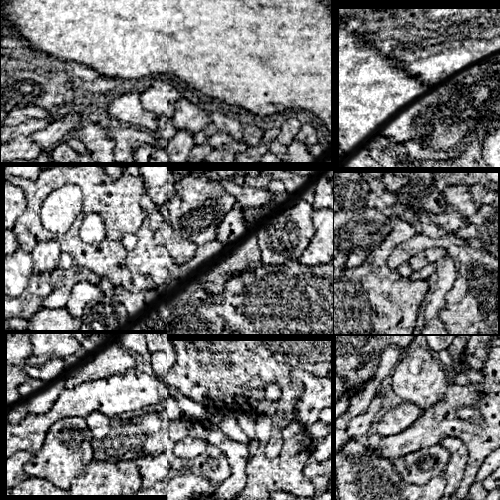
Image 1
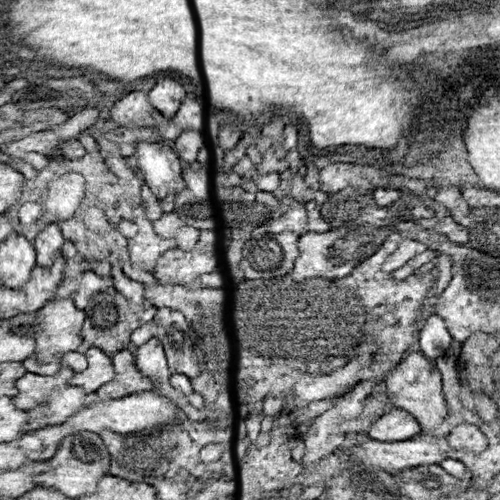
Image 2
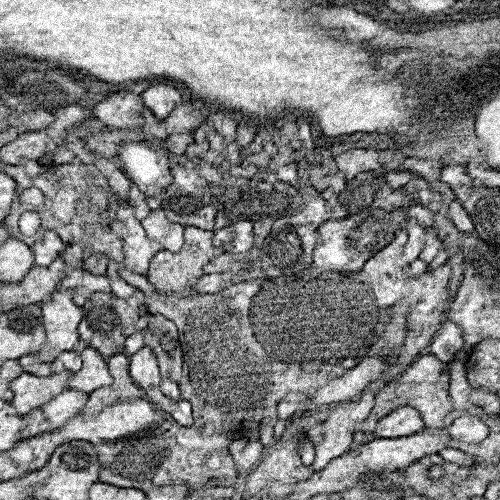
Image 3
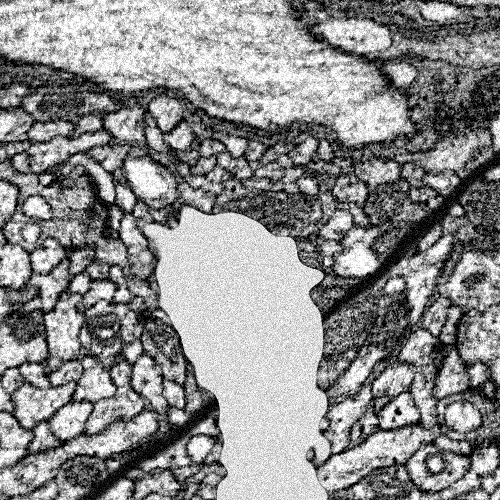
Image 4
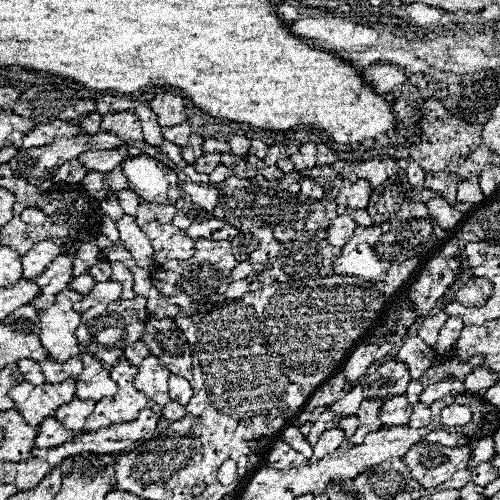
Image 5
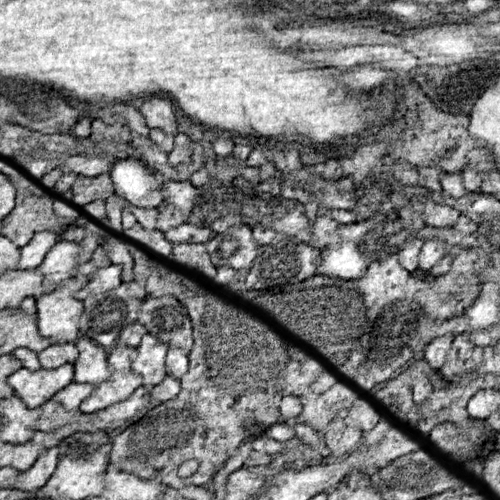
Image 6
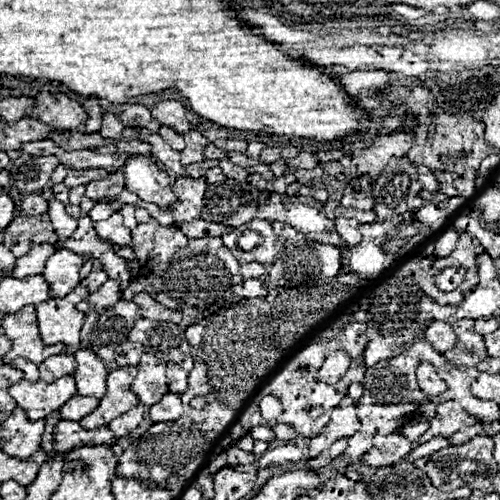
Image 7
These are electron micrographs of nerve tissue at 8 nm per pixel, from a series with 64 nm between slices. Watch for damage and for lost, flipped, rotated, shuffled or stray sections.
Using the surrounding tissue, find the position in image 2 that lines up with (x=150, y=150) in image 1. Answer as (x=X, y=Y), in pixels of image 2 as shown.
(x=155, y=146)

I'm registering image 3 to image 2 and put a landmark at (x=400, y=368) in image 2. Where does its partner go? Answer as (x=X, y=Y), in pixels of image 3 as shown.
(x=409, y=369)

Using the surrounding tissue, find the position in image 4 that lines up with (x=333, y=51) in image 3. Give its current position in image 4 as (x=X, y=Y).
(x=350, y=61)

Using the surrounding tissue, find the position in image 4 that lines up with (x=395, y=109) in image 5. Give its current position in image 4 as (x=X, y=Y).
(x=401, y=109)

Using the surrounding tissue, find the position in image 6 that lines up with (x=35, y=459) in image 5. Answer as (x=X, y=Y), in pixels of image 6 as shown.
(x=31, y=442)

